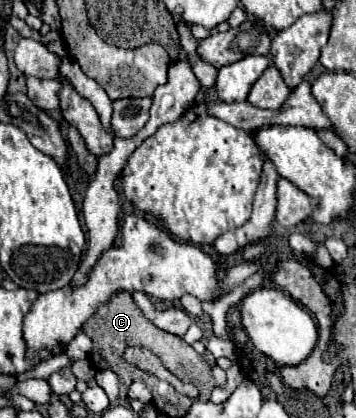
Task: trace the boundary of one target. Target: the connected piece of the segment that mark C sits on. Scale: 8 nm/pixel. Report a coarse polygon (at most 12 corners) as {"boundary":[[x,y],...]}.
{"boundary":[[119,291],[81,327],[91,365],[131,381],[121,359],[145,347],[209,401],[211,367]]}

